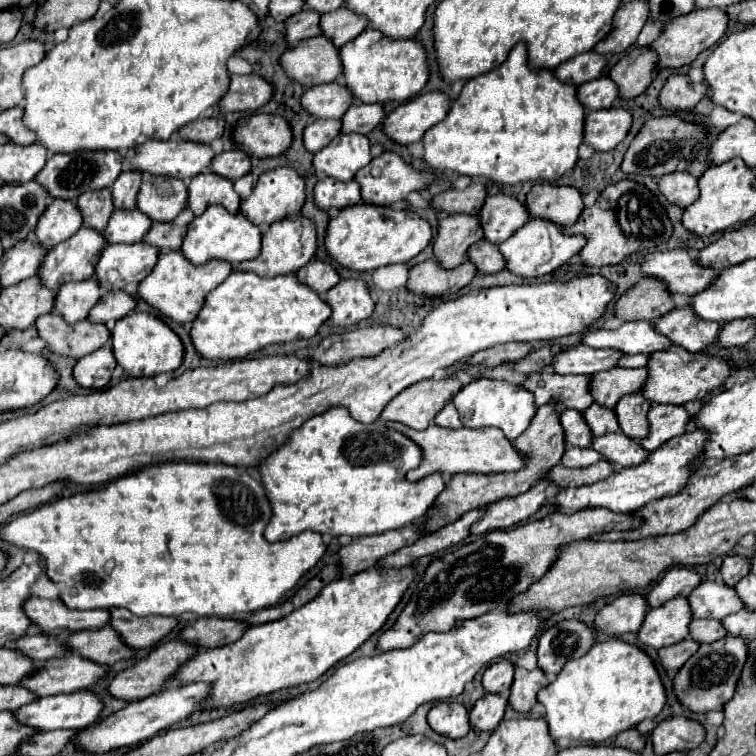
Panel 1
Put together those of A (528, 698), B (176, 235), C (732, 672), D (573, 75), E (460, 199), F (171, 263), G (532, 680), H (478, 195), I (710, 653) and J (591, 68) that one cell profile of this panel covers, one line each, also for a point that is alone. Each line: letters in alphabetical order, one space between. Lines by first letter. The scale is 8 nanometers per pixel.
A G
B
C I
D J
E H
F

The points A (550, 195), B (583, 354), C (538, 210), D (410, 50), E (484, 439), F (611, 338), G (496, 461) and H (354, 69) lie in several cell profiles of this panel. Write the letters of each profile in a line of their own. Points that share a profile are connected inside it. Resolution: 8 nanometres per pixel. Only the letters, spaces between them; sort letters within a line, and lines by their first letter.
A C
B
D H
E G
F

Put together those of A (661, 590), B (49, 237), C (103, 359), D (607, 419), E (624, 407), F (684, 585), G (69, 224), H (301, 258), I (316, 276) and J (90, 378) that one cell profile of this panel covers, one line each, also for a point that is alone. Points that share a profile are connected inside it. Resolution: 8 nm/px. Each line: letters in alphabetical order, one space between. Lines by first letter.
A F
B G
C J
D
E
H
I

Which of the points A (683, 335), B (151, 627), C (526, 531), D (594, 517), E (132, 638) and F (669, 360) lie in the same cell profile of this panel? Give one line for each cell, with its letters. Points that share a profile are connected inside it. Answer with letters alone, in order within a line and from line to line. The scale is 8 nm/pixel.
A
B E
C D
F

